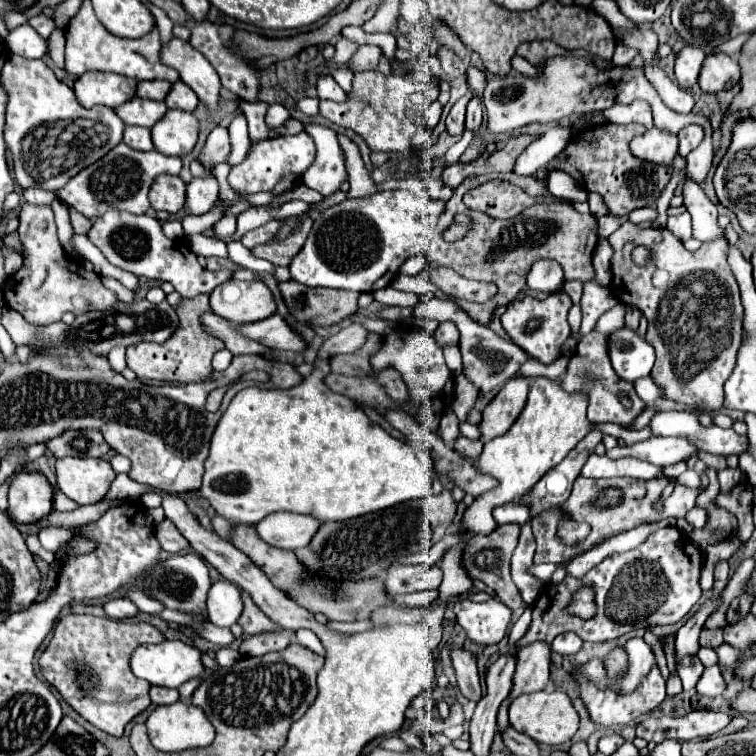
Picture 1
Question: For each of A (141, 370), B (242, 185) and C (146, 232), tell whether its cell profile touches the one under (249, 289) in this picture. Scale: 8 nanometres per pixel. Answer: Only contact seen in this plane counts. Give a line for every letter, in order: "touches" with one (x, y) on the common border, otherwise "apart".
A: touches (209, 303)
B: apart
C: touches (220, 284)

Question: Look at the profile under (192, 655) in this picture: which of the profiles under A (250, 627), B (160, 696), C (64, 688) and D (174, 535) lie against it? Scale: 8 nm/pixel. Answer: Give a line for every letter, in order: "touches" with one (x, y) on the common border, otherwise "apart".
A: apart
B: touches (164, 686)
C: touches (129, 663)
D: apart

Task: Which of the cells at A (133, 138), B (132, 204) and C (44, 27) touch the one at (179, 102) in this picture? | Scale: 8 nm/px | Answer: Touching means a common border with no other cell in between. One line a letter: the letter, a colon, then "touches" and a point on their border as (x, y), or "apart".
A: apart
B: apart
C: apart

